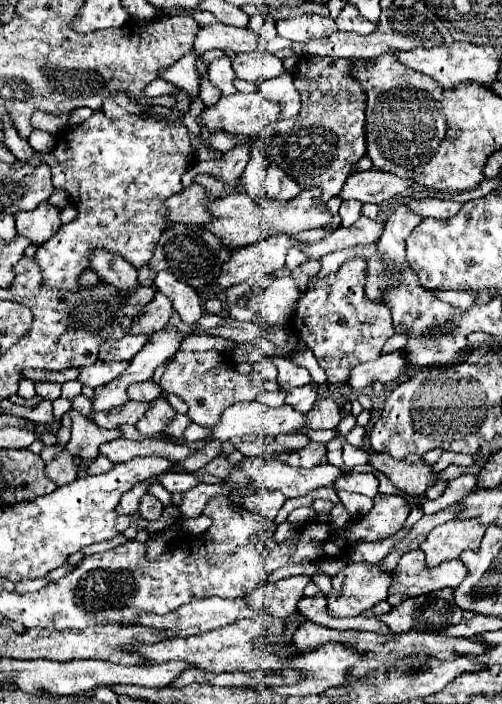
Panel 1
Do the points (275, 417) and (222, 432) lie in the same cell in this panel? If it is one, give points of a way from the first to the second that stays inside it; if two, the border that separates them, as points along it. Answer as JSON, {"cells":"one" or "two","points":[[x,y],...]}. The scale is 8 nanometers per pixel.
{"cells":"one","points":[[249,420]]}

